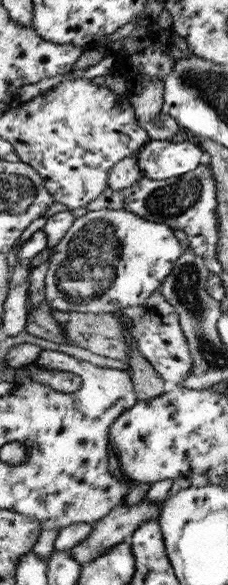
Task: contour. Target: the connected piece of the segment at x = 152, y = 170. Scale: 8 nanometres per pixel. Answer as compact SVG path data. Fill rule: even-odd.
M188 139L182 143L172 140L149 140L136 156L143 177L170 179L196 169L202 159L202 148Z

